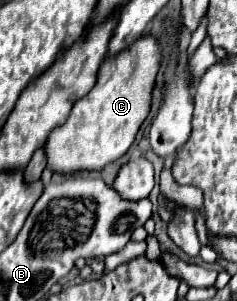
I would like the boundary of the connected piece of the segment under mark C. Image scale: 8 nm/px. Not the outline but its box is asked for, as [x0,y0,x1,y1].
[45,34,161,174]

